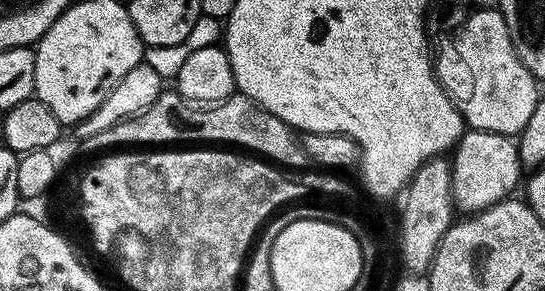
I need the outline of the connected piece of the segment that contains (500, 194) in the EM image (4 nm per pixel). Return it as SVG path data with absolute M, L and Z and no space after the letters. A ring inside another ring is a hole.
M468 130L464 139L454 149L452 160L452 199L455 207L464 214L475 214L502 204L513 195L516 187L521 187L520 149L517 141L512 138L506 140L484 140L485 133L480 130Z

